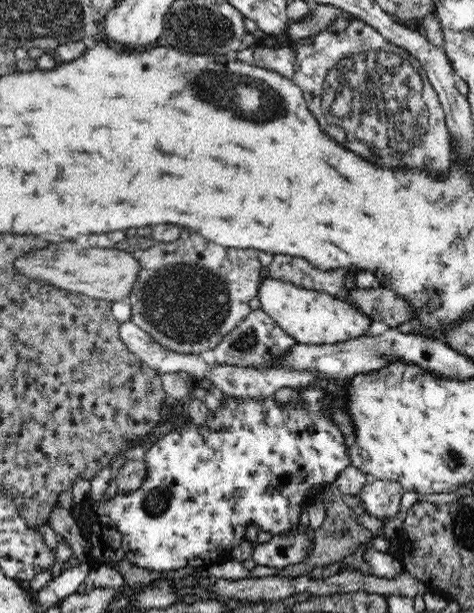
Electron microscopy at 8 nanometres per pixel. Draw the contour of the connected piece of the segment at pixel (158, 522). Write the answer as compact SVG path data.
M304 387L300 390L300 400L304 405L298 403L290 403L290 405L277 405L273 397L268 397L264 401L256 401L255 399L242 399L237 401L235 397L224 397L224 403L218 407L217 413L208 412L206 423L202 426L195 426L190 423L190 419L183 422L182 427L178 427L161 437L159 441L147 450L146 462L148 466L148 474L144 479L142 486L132 493L116 493L116 496L106 500L99 501L88 498L81 505L81 510L88 517L82 526L84 539L88 541L89 551L92 564L118 563L120 561L128 561L136 567L148 569L148 571L156 571L156 573L164 573L164 571L176 571L183 567L194 566L196 568L206 567L213 563L224 563L228 560L228 553L232 549L239 546L245 539L246 528L254 523L260 530L268 531L273 535L295 530L298 527L299 517L303 505L307 505L312 501L313 495L318 494L324 485L335 483L338 475L344 471L343 469L350 464L348 452L346 452L346 442L340 428L334 425L332 420L332 407L334 407L334 397L328 396L324 390L319 388Z

